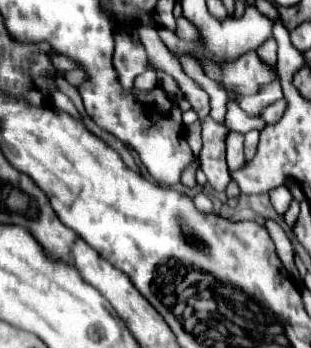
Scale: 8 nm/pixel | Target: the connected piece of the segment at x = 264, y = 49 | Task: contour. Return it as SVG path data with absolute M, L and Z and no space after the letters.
M270 38L264 42L257 49L257 53L263 61L266 61L266 63L270 63L270 65L277 64L277 43L274 38Z

